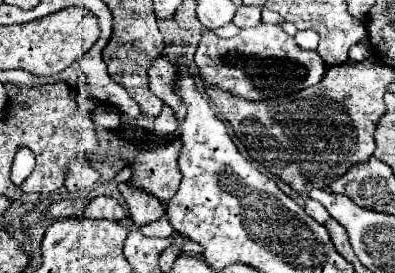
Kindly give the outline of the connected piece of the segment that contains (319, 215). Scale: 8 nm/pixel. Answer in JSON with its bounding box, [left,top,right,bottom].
[304,198,330,224]

